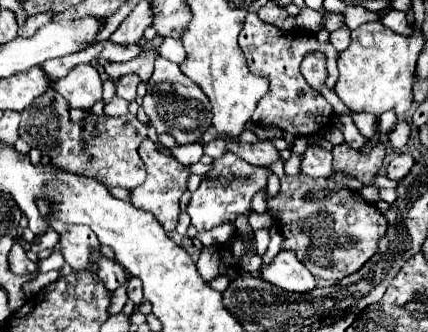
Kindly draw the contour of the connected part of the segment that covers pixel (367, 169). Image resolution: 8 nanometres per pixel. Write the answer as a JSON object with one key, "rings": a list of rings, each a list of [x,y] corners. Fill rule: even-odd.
{"rings":[[[379,142],[375,144],[369,154],[363,154],[359,150],[353,150],[347,144],[339,144],[333,150],[333,172],[335,174],[347,174],[351,178],[357,178],[359,182],[363,182],[363,186],[373,184],[375,176],[379,174],[379,168],[385,160],[385,144]]]}

